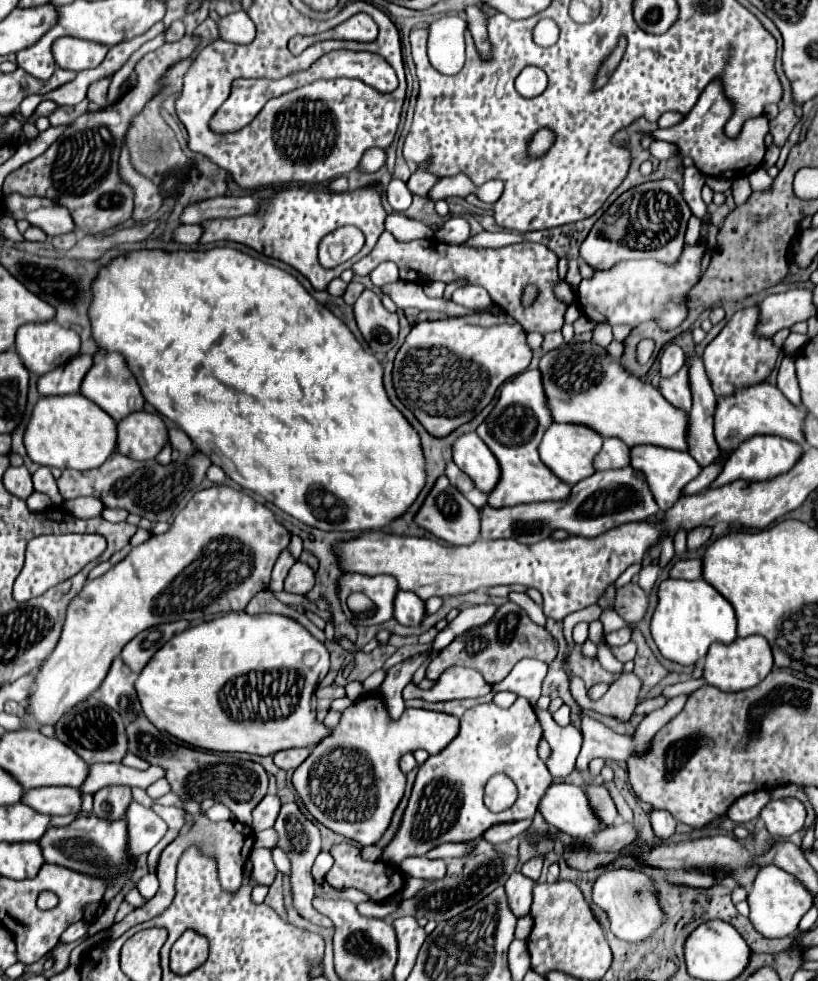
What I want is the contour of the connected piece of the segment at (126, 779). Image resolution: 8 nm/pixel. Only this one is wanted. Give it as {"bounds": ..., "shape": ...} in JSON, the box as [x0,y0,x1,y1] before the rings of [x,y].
{"bounds":[81,763,165,793],"shape":[[[97,763],[91,765],[89,777],[81,787],[81,793],[95,793],[109,785],[129,785],[147,789],[153,781],[163,777],[165,771],[161,767],[149,767],[147,771],[131,769],[123,763]]]}

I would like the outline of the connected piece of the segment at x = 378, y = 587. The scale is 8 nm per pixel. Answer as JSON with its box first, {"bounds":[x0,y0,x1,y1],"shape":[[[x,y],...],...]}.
{"bounds":[339,573,399,625],"shape":[[[347,573],[339,579],[339,587],[341,587],[343,611],[345,611],[345,599],[353,591],[365,593],[375,603],[375,615],[365,619],[363,625],[379,625],[393,617],[393,601],[395,601],[399,587],[395,579],[391,579],[389,575],[369,577],[369,575],[359,575],[359,573]]]}

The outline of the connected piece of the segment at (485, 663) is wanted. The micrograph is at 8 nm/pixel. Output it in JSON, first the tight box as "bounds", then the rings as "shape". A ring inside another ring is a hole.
{"bounds":[427,601,557,685],"shape":[[[509,601],[495,611],[489,623],[469,629],[467,633],[453,639],[453,643],[449,643],[443,651],[439,651],[427,667],[427,679],[437,679],[447,667],[459,665],[459,667],[477,669],[489,685],[495,685],[501,679],[505,679],[505,675],[513,669],[513,665],[523,657],[533,657],[543,663],[551,663],[557,657],[557,641],[545,627],[533,623],[531,617],[519,605]],[[491,659],[495,663],[491,663]]]}

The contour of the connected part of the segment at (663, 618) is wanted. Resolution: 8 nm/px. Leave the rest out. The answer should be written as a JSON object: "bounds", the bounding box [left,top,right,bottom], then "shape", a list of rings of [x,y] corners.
{"bounds":[651,579,737,665],"shape":[[[667,579],[659,585],[659,605],[651,619],[651,635],[661,655],[679,665],[695,665],[711,643],[729,645],[737,637],[737,619],[731,603],[705,579]]]}

